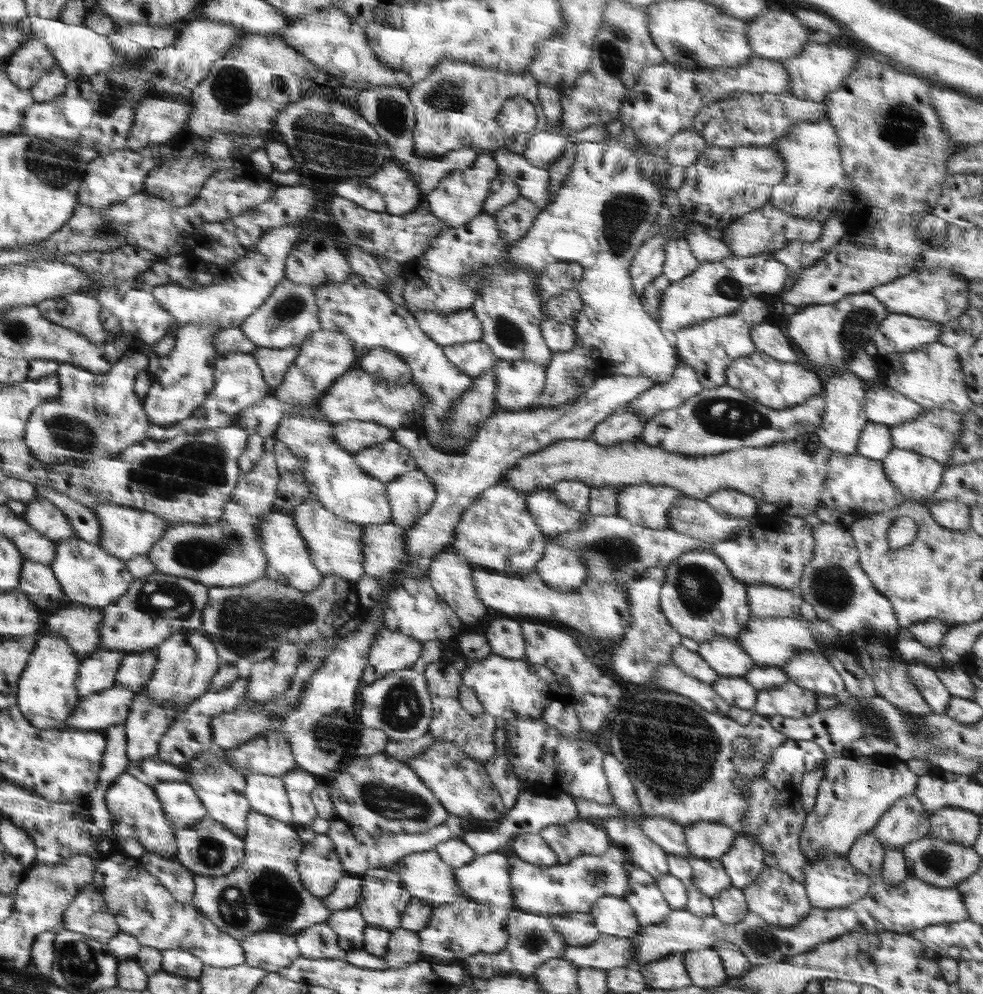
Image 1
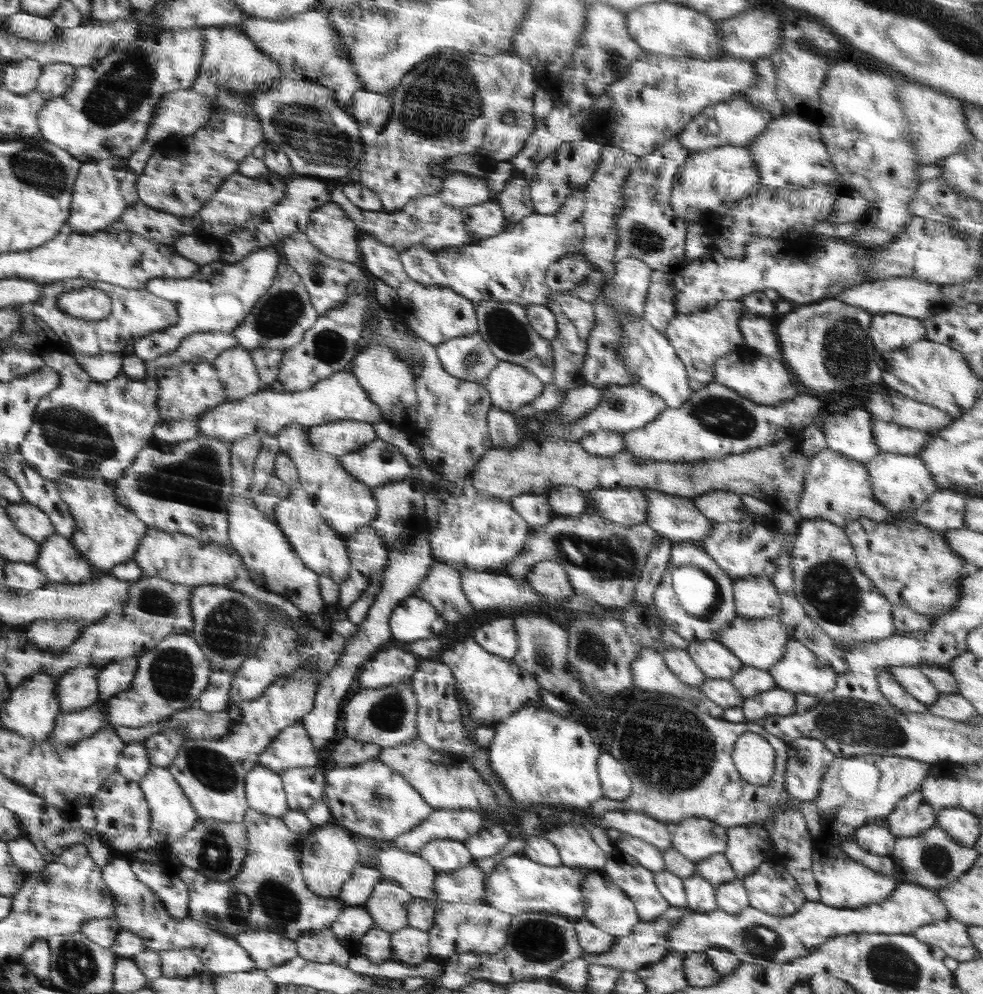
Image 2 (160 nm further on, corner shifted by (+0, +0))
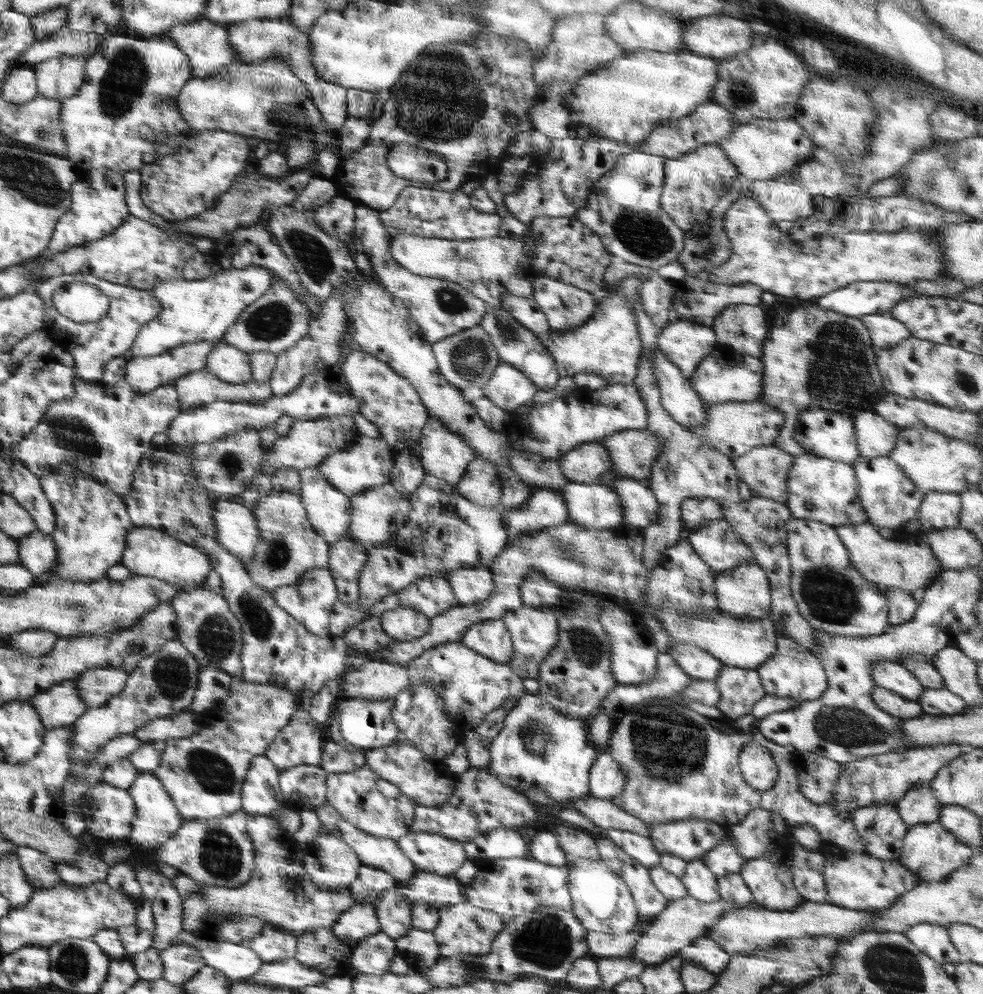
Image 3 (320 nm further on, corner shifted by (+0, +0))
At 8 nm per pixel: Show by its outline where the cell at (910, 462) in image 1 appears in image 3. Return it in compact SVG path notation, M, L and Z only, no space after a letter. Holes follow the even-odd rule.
M878 456L874 459L860 458L851 466L854 468L859 486L857 499L863 506L870 525L874 525L879 531L884 528L895 530L905 527L908 520L915 518L925 494L904 476L902 469L892 459L888 456Z

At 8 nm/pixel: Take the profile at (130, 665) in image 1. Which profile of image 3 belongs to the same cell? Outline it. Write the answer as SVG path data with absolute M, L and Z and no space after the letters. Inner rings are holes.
M95 668L80 675L75 683L87 708L96 708L118 695L126 686L128 676L123 668Z

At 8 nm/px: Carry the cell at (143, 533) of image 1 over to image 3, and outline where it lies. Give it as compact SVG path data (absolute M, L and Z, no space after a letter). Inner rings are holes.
M60 464L53 475L39 479L55 511L57 526L49 536L55 538L59 554L55 569L51 573L37 576L33 586L47 580L94 582L104 579L110 568L122 562L128 533L136 528L122 497L90 474L70 464Z

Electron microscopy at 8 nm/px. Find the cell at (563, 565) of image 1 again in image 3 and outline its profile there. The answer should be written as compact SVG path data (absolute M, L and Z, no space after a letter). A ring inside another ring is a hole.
M532 574L520 585L520 594L524 605L538 607L554 604L562 594L562 588L546 577Z

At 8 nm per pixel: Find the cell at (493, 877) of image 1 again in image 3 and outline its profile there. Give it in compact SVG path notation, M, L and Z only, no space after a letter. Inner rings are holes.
M418 872L408 884L396 888L411 905L430 903L432 906L440 908L448 904L466 902L466 886L453 876L446 877L430 872Z

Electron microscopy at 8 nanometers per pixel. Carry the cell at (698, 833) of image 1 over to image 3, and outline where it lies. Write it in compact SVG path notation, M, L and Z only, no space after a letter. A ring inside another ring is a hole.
M690 819L669 823L651 824L649 839L660 853L668 853L685 861L702 858L709 850L725 839L726 827L712 820Z

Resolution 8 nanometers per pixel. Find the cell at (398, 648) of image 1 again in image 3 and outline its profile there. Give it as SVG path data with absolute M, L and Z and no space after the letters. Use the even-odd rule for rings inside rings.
M370 660L360 668L347 670L341 677L345 698L386 700L409 686L408 669L386 660Z

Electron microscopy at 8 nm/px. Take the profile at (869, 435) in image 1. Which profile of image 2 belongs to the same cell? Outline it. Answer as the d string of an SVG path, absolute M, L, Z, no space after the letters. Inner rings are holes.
M862 408L824 418L821 431L827 448L848 459L864 463L881 454L872 437L872 416Z

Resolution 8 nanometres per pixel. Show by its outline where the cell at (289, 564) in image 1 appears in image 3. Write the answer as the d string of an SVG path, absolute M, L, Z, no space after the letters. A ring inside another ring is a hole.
M219 499L215 504L213 520L216 522L216 541L218 544L246 564L252 555L255 555L255 546L262 542L260 526L256 525L254 512L237 499Z

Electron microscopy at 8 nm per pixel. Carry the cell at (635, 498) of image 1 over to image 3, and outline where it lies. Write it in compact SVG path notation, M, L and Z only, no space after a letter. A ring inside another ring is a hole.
M566 483L559 492L564 497L568 523L586 529L603 530L624 523L623 506L617 492L606 484Z

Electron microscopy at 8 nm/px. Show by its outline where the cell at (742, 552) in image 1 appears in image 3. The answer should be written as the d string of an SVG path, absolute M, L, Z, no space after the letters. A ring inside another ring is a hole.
M723 518L689 533L688 544L716 572L730 570L743 562L755 563L752 549L736 537L734 529Z

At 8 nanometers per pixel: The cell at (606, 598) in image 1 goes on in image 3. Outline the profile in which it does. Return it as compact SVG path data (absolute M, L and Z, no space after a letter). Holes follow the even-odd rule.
M482 565L445 572L447 581L462 605L471 605L486 600L494 588L491 570Z

